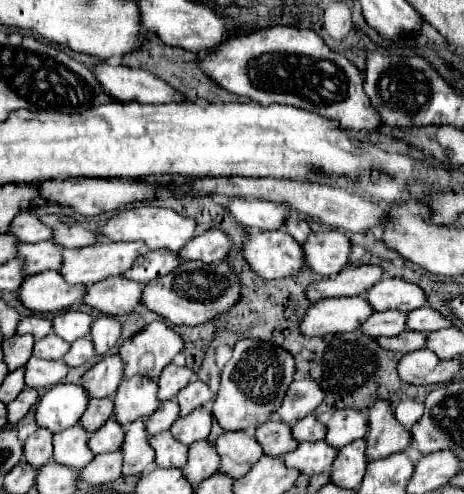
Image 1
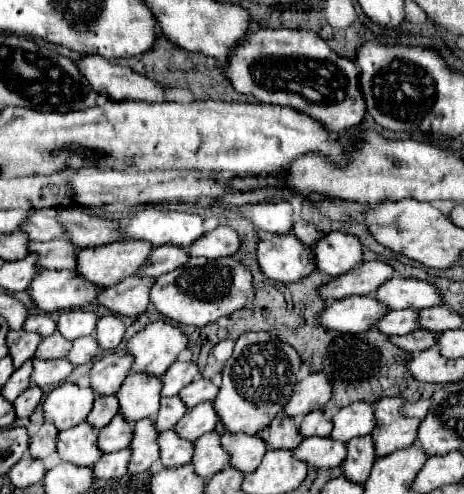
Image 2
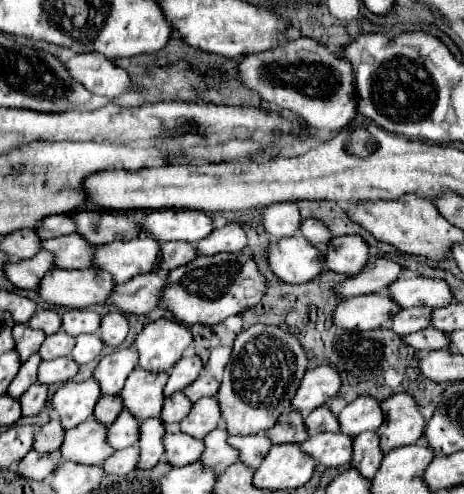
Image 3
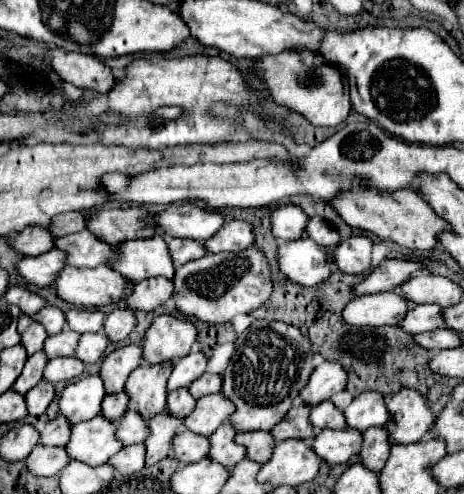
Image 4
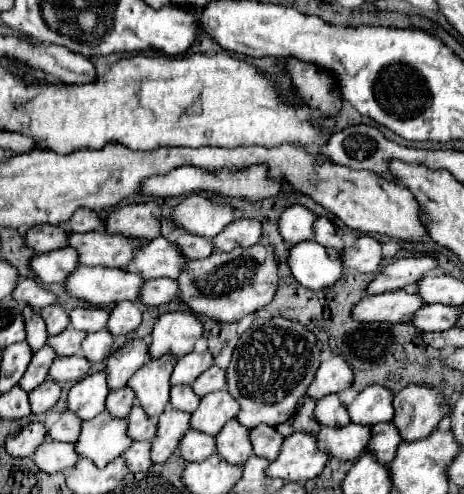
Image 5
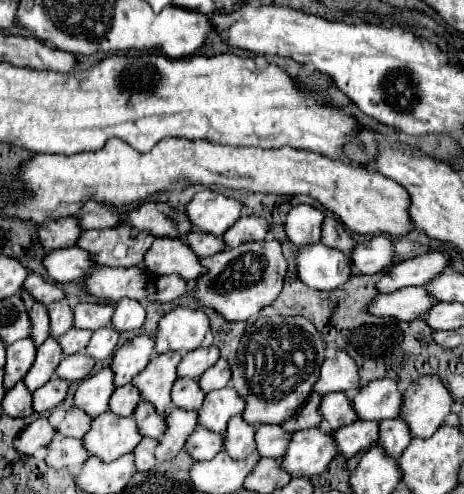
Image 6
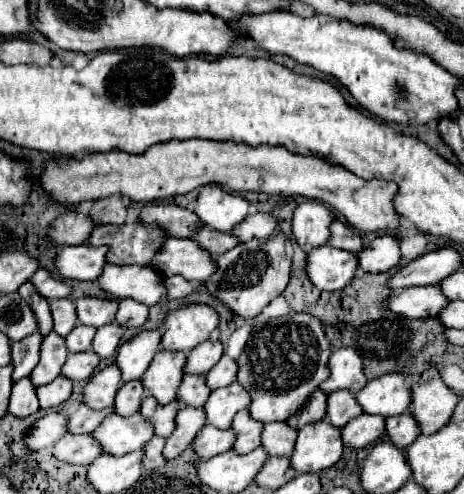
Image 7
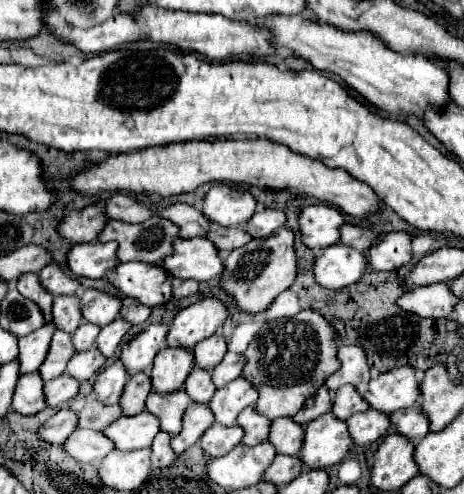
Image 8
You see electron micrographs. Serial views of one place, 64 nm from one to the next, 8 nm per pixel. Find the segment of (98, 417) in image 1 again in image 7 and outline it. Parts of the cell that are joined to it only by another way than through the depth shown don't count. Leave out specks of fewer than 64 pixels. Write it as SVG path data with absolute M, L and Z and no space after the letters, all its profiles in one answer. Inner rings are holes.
M130 380L126 384L122 384L120 392L116 394L116 414L120 416L132 416L136 412L140 412L140 404L144 398L144 384L142 380Z

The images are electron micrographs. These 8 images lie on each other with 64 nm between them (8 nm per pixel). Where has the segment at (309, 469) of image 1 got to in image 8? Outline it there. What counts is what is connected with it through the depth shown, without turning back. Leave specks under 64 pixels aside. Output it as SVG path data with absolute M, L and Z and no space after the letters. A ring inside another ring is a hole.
M372 408L368 412L350 416L346 422L348 422L348 432L354 444L360 444L360 446L368 446L376 442L378 438L386 436L392 426L390 416L386 412L378 412Z

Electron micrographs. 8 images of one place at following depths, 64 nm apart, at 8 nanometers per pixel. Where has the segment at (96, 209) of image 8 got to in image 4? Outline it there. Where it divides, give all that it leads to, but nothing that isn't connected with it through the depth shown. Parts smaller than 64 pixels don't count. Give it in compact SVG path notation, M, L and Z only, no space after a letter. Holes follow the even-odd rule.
M34 226L34 228L24 228L22 232L18 232L14 236L12 248L22 252L24 256L36 256L36 254L44 254L44 252L52 250L54 242L56 242L56 238L52 236L52 232L48 228Z

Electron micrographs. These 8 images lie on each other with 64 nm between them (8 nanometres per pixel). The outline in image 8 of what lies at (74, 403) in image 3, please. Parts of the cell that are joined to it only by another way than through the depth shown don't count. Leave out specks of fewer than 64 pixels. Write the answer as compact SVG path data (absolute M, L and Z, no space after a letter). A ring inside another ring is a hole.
M116 360L112 366L108 366L104 372L98 374L98 380L94 384L94 392L98 400L102 400L104 404L116 404L126 388L128 378L130 376L126 366L120 360Z

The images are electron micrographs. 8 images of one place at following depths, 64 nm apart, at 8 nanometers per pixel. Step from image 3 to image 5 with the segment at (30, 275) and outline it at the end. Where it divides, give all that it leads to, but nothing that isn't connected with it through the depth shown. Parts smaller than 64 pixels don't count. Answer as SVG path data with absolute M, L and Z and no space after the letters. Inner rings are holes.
M60 248L52 250L46 254L38 254L32 258L32 270L38 280L44 284L54 284L54 282L66 282L66 278L80 266L78 252L72 248Z

